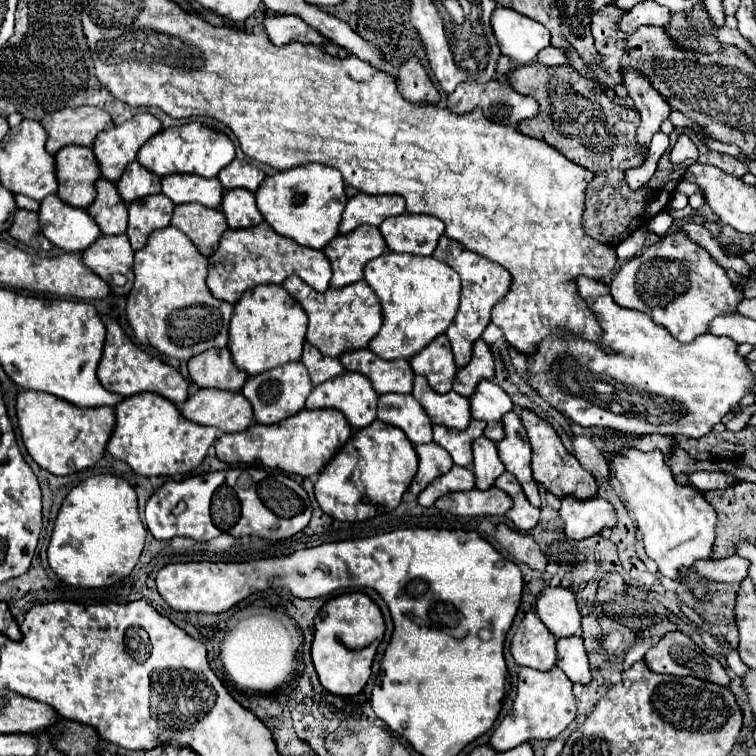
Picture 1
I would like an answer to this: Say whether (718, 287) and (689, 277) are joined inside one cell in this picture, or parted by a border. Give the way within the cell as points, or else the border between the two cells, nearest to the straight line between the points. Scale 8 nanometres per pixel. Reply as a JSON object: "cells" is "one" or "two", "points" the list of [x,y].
{"cells":"one","points":[[703,285]]}

